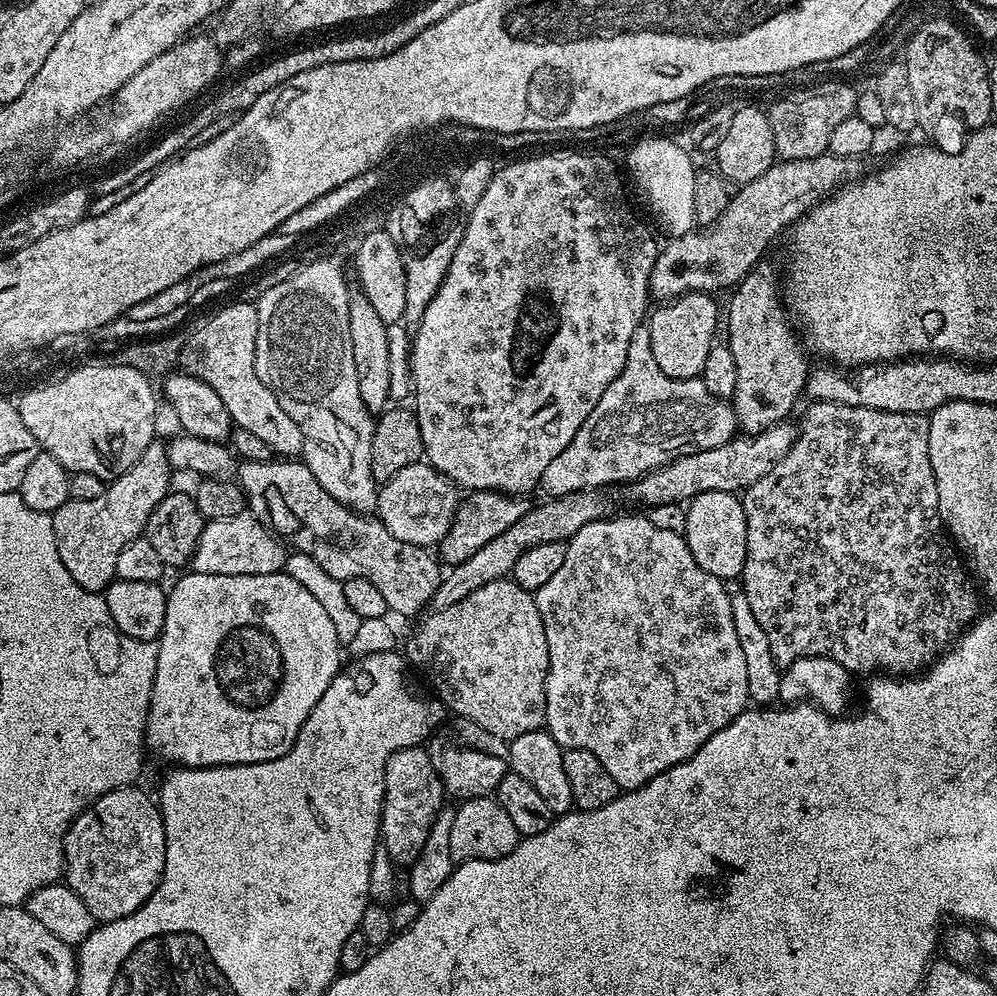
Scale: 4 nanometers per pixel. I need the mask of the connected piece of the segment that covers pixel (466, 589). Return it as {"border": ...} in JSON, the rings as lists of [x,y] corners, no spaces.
{"border":[[[583,490],[570,492],[565,496],[545,499],[545,504],[529,507],[518,522],[498,538],[486,542],[478,554],[466,558],[466,562],[453,564],[441,575],[438,590],[434,590],[434,598],[430,602],[432,612],[446,610],[446,606],[454,606],[454,602],[462,602],[466,594],[474,594],[474,590],[479,590],[481,586],[486,586],[486,582],[503,580],[511,573],[514,562],[522,558],[526,550],[538,546],[542,542],[558,542],[559,540],[568,541],[582,526],[590,522],[601,519],[604,512],[604,492],[600,490]]]}

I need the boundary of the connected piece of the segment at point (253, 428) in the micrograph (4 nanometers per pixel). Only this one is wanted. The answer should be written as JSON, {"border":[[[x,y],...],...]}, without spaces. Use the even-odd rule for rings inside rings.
{"border":[[[239,303],[218,309],[189,340],[183,341],[183,371],[218,390],[236,428],[245,428],[250,430],[250,434],[258,434],[281,457],[299,457],[304,450],[304,439],[302,430],[298,430],[298,422],[294,422],[294,418],[290,418],[290,414],[278,406],[278,398],[254,370],[258,338],[255,303]]]}

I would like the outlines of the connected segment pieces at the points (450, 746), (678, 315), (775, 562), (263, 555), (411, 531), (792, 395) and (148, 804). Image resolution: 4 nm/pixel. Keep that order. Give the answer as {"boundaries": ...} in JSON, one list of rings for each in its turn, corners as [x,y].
{"boundaries":[[[[459,718],[445,719],[432,733],[426,747],[434,770],[444,783],[445,793],[449,797],[457,796],[460,802],[495,793],[498,782],[502,782],[502,778],[510,771],[507,743],[490,734],[490,730],[482,730],[478,722]]],[[[707,291],[687,292],[659,305],[657,312],[651,313],[646,326],[650,330],[650,350],[654,350],[654,362],[658,362],[662,374],[670,378],[694,380],[706,366],[706,354],[710,354],[716,336],[716,304]]],[[[812,400],[809,405],[798,423],[799,432],[789,446],[788,453],[742,493],[746,514],[746,562],[742,594],[746,602],[750,602],[750,610],[754,618],[758,618],[758,626],[762,626],[762,631],[770,641],[770,654],[781,669],[788,668],[790,662],[803,656],[825,656],[834,658],[834,662],[853,674],[868,672],[897,678],[919,674],[936,663],[941,653],[981,611],[981,597],[970,579],[969,569],[958,555],[944,525],[940,523],[938,486],[930,466],[928,416],[922,412],[874,410],[866,406],[846,406],[825,400]]],[[[245,510],[234,518],[205,523],[198,546],[192,552],[190,568],[202,574],[274,574],[284,566],[286,547],[283,543],[285,541],[263,519]]],[[[421,462],[398,470],[394,478],[379,485],[375,515],[386,526],[386,530],[398,538],[398,542],[410,542],[419,548],[431,549],[439,545],[446,530],[450,530],[457,503],[456,485],[431,464]]],[[[760,262],[753,271],[749,272],[749,274],[741,280],[739,284],[733,287],[730,292],[732,297],[728,300],[728,337],[726,337],[726,343],[730,352],[734,354],[734,366],[738,370],[738,382],[734,382],[734,394],[730,398],[730,403],[732,409],[736,411],[736,422],[739,431],[744,434],[765,432],[765,430],[767,430],[770,426],[787,421],[789,419],[788,415],[792,412],[792,407],[799,402],[800,395],[802,397],[805,395],[808,386],[808,374],[810,371],[810,363],[808,364],[807,360],[809,357],[806,355],[805,345],[802,343],[797,329],[790,323],[781,297],[778,295],[778,276],[776,280],[775,274],[772,273],[771,266],[766,263],[767,262]]],[[[140,786],[119,788],[118,790],[110,790],[110,794],[102,794],[102,798],[95,800],[86,811],[79,812],[74,818],[74,822],[68,827],[68,839],[64,841],[64,872],[66,873],[66,883],[69,888],[74,890],[74,894],[78,894],[78,898],[82,898],[82,903],[90,909],[90,914],[94,914],[94,918],[98,922],[126,918],[130,914],[137,912],[148,901],[150,894],[154,894],[154,890],[159,886],[165,866],[166,830],[164,829],[164,818],[160,815],[157,801],[153,797],[151,800],[140,789]]]]}

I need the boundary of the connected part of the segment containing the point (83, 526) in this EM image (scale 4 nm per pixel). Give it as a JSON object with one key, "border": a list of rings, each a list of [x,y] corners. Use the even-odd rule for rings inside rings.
{"border":[[[160,443],[146,446],[146,450],[142,450],[142,458],[138,458],[130,470],[111,481],[98,498],[85,501],[69,499],[57,512],[51,513],[58,554],[62,562],[66,562],[66,570],[70,570],[78,586],[103,593],[116,579],[118,554],[122,554],[122,546],[144,534],[146,522],[150,514],[154,514],[154,506],[168,496],[173,487],[174,469],[168,463],[168,444]]]}

